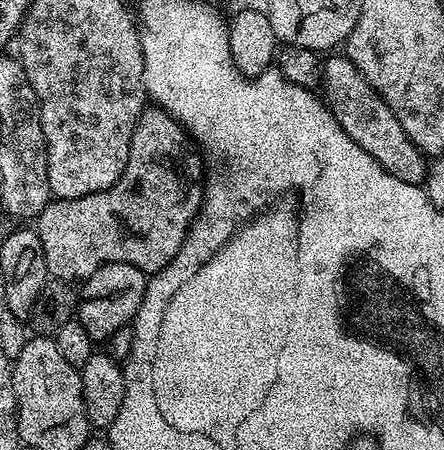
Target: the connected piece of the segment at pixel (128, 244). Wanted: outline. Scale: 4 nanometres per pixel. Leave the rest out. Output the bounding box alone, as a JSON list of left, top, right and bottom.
[35,106,203,284]

